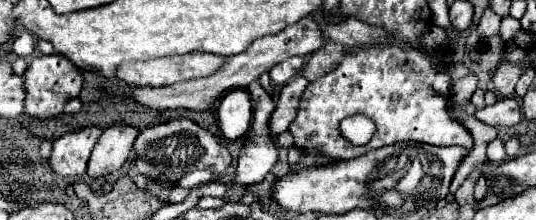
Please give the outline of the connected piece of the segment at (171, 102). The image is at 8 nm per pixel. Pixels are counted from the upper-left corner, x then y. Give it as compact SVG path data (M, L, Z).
M310 16L302 18L300 22L288 26L284 32L276 34L276 36L264 36L258 38L250 44L250 48L242 54L230 56L230 60L212 76L206 76L204 80L188 80L188 82L180 82L180 84L172 84L172 86L158 86L158 88L150 88L150 86L132 86L130 94L144 106L148 108L156 108L156 110L166 110L166 108L188 108L188 110L210 110L214 106L214 102L234 90L234 88L246 88L252 80L258 80L262 72L268 72L274 64L290 58L290 56L308 56L316 50L320 50L324 44L322 32L318 30L318 26L312 22Z

